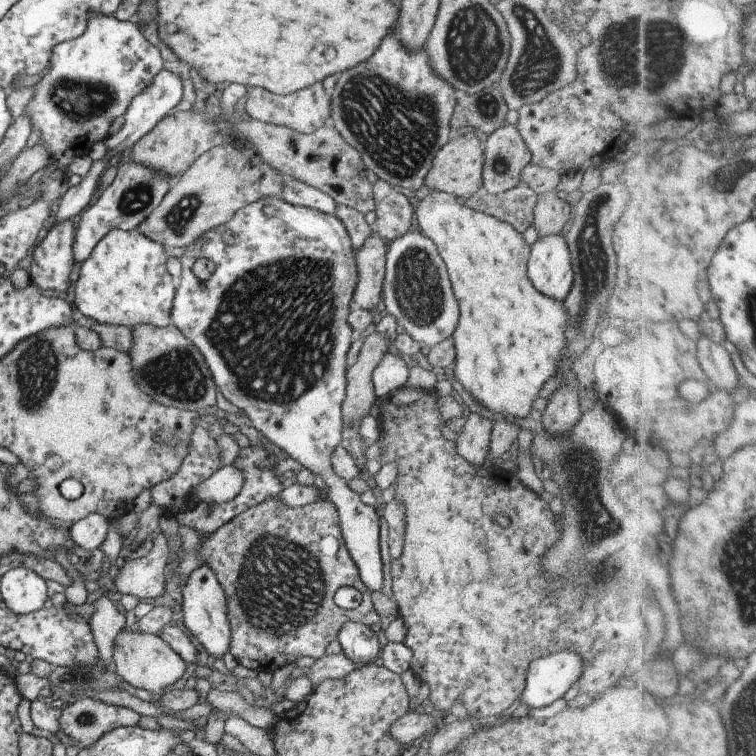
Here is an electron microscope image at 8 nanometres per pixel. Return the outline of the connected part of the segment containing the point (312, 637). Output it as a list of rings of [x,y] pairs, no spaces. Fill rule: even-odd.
[[[269,497],[207,533],[198,542],[197,554],[202,566],[215,573],[226,596],[226,617],[230,628],[228,652],[237,664],[256,672],[273,672],[276,668],[299,656],[321,658],[325,646],[336,639],[344,622],[369,625],[381,619],[370,601],[370,591],[360,579],[357,567],[350,557],[340,535],[339,519],[334,504],[329,500],[291,508],[277,497]],[[340,586],[352,586],[361,596],[361,603],[353,609],[335,605],[333,594]]]

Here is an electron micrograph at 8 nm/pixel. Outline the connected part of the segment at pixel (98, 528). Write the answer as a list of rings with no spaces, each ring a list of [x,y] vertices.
[[[99,513],[87,514],[69,526],[70,537],[75,545],[85,550],[96,549],[109,528],[105,516]]]

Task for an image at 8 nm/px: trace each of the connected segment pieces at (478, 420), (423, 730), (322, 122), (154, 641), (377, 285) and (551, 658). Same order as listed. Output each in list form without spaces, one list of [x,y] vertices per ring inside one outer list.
[[[466,412],[463,431],[455,443],[456,453],[469,464],[481,466],[486,462],[489,450],[492,417]]]
[[[414,710],[399,717],[389,728],[389,734],[400,743],[411,744],[412,740],[421,734],[432,733],[438,723],[438,718],[425,713],[417,714]]]
[[[319,82],[286,95],[276,95],[261,87],[251,87],[251,90],[245,93],[243,111],[249,118],[261,124],[282,126],[293,132],[308,135],[329,124],[330,97]]]
[[[136,629],[117,633],[112,644],[112,662],[116,673],[137,690],[160,694],[167,688],[178,686],[179,680],[189,665],[184,663],[163,639],[153,633],[142,633]]]
[[[375,232],[367,236],[366,241],[356,252],[357,282],[352,294],[352,304],[371,311],[380,300],[381,281],[384,273],[383,239]]]
[[[571,649],[558,650],[533,659],[529,663],[531,670],[520,694],[520,703],[527,704],[529,709],[551,704],[575,685],[584,667],[582,658]]]

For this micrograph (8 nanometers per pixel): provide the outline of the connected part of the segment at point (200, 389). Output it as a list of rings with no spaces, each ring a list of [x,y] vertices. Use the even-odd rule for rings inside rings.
[[[169,324],[164,327],[153,325],[133,325],[130,330],[130,347],[126,350],[127,356],[130,357],[130,366],[134,373],[134,381],[137,388],[147,394],[153,402],[157,404],[173,407],[182,411],[202,412],[207,406],[215,404],[215,383],[211,373],[206,367],[201,353],[195,348],[195,345]]]

